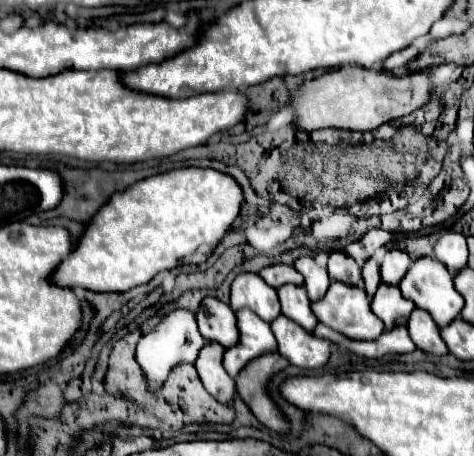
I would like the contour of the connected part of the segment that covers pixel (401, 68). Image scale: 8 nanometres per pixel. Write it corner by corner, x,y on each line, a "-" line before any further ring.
407,47
399,52
393,53
382,64
381,69
390,71
396,75
407,73
407,66
419,53
412,47

